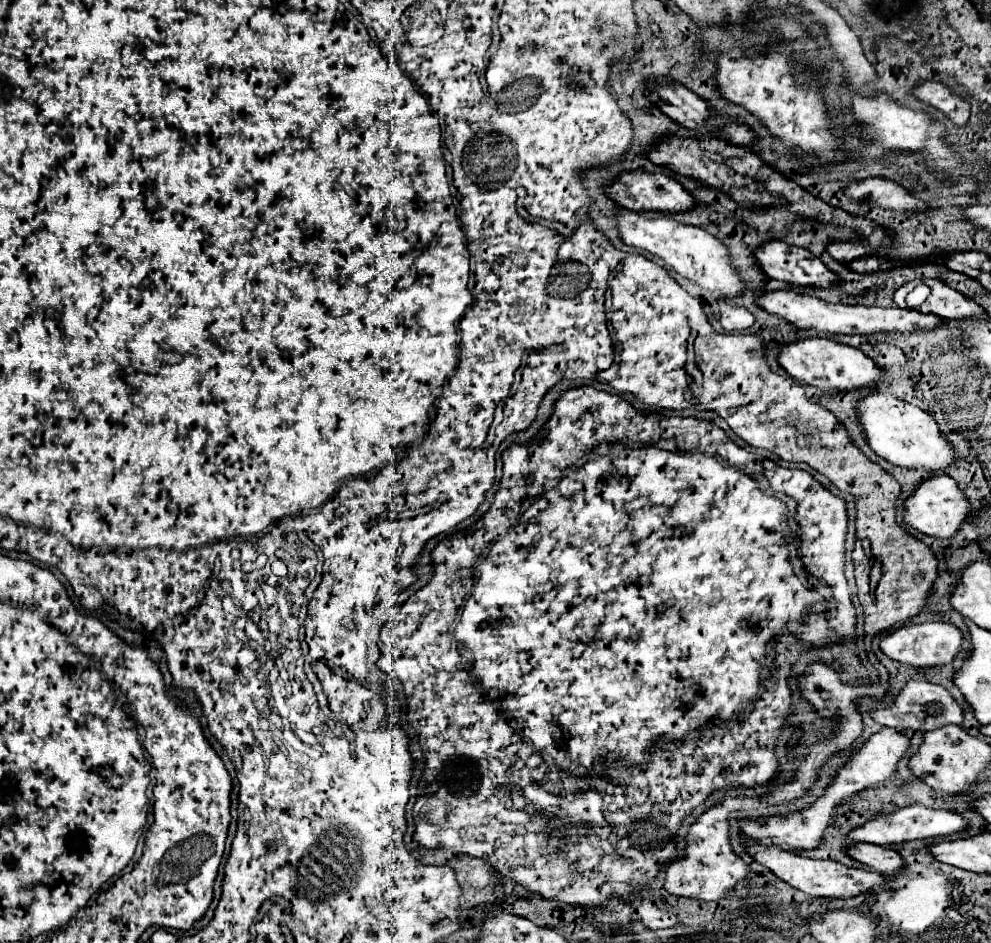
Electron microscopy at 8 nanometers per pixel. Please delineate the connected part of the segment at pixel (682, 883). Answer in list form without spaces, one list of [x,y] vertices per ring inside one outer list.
[[[724,797],[720,803],[704,811],[698,821],[690,827],[686,835],[686,853],[670,863],[666,869],[664,889],[676,897],[702,899],[702,901],[718,901],[726,897],[726,893],[736,885],[736,881],[750,875],[748,865],[732,853],[728,843],[728,813],[752,815],[760,809],[756,797]]]

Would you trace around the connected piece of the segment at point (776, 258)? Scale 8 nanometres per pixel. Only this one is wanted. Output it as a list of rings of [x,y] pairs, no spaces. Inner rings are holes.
[[[776,239],[756,249],[756,265],[770,279],[802,287],[830,289],[838,281],[836,275],[810,251]]]

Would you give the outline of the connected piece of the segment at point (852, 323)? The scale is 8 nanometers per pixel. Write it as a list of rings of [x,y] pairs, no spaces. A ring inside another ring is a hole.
[[[794,289],[788,291],[770,291],[758,297],[758,303],[764,311],[774,313],[788,323],[796,325],[798,329],[814,329],[822,333],[844,333],[844,335],[866,335],[866,333],[908,333],[916,329],[930,329],[942,323],[936,315],[922,315],[918,311],[910,309],[882,309],[882,307],[866,307],[866,305],[844,305],[844,303],[826,303],[814,295],[796,293]]]

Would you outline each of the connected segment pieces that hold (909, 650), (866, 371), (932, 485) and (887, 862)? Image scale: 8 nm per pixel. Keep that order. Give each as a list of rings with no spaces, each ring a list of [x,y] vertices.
[[[934,621],[920,623],[920,625],[902,625],[900,629],[896,629],[894,633],[890,633],[880,641],[880,649],[884,655],[914,667],[948,665],[956,657],[960,645],[962,645],[962,633],[958,627],[950,623],[934,623]]]
[[[810,337],[790,345],[784,345],[778,353],[778,365],[794,379],[814,385],[818,389],[858,389],[880,377],[880,369],[860,349],[836,343],[826,337]]]
[[[936,473],[928,479],[924,479],[904,501],[904,521],[918,529],[924,535],[936,537],[936,539],[948,539],[954,537],[970,513],[970,503],[964,499],[960,489],[956,487],[956,481],[944,473]]]
[[[864,843],[864,845],[852,845],[848,847],[848,855],[868,867],[872,867],[878,873],[896,873],[902,869],[904,861],[902,857],[888,847],[876,847],[872,843]]]

